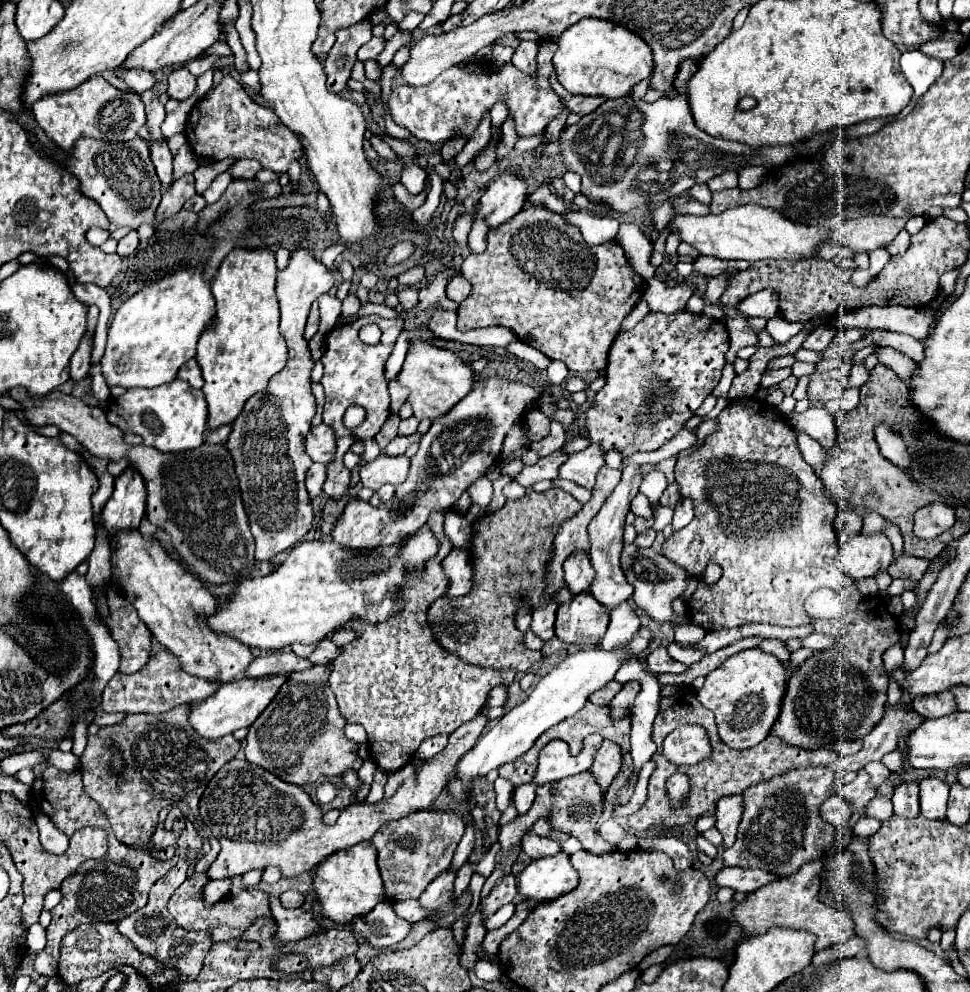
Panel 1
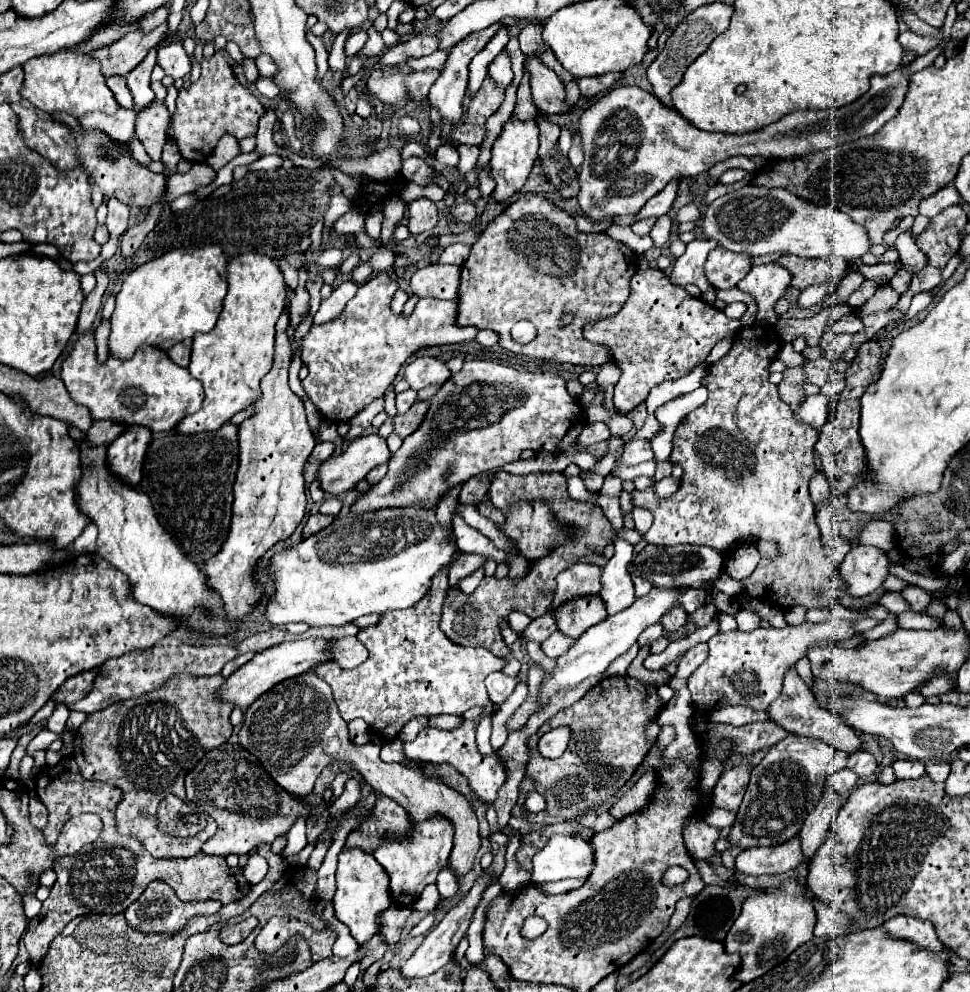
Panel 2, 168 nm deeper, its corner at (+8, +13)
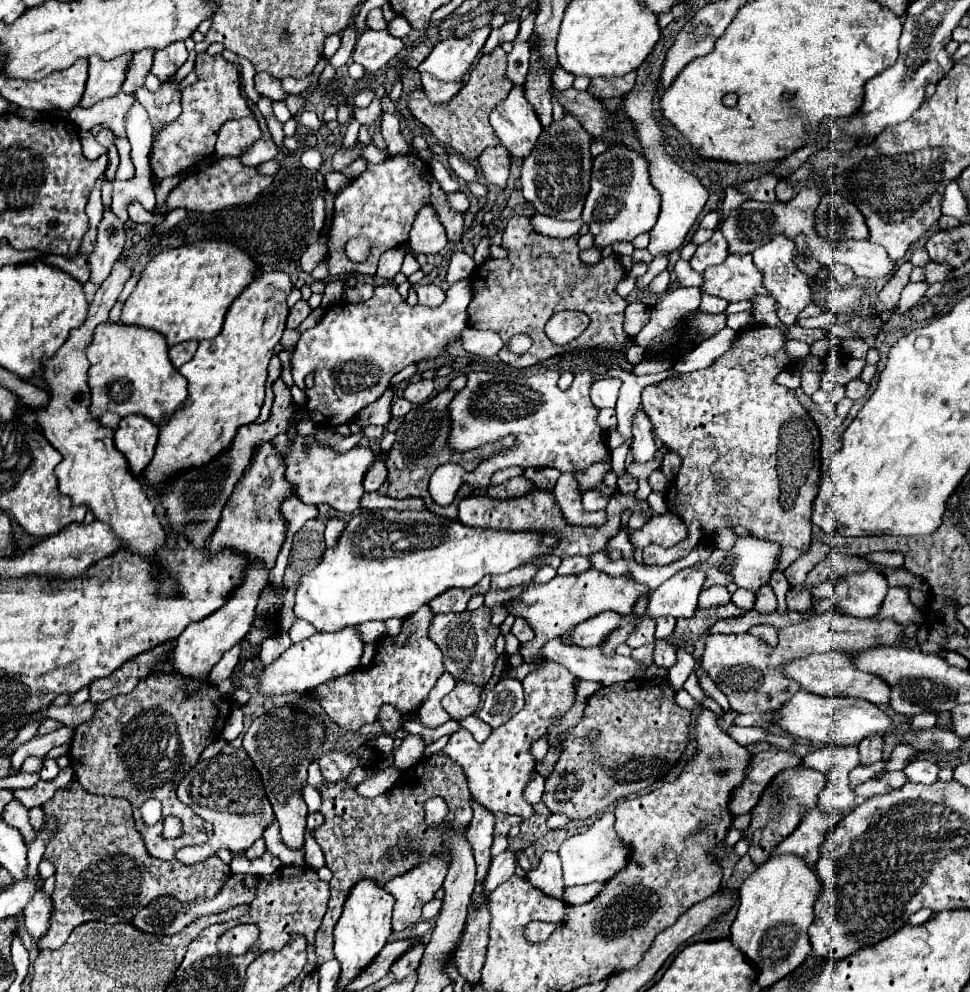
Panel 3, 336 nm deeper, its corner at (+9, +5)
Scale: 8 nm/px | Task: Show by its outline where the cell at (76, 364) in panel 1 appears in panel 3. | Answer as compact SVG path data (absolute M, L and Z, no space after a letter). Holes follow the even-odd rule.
M105 209L103 219L99 223L95 251L87 257L87 261L91 265L91 283L101 285L109 277L115 261L123 253L125 235L127 235L125 223L115 213Z

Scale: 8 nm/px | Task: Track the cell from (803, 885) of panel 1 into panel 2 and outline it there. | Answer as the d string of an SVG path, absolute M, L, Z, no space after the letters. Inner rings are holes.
M828 785L824 787L822 791L822 799L816 803L816 807L810 811L808 819L804 821L804 827L800 831L800 837L802 837L802 851L804 855L810 859L820 843L824 843L826 839L826 833L828 833L828 827L830 823L834 821L836 813L840 811L840 807L844 805L844 797L836 791L832 791Z

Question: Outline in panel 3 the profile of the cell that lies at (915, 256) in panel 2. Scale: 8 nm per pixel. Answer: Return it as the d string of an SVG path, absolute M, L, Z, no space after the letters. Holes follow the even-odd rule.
M929 261L923 269L925 269L925 283L927 283L927 285L949 281L949 271L951 271L949 265L941 265L941 263Z

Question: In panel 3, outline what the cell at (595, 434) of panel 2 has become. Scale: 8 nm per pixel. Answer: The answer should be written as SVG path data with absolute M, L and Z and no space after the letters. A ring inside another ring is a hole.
M605 408L599 411L597 422L603 431L609 431L612 427L613 430L617 428L617 417L615 409Z

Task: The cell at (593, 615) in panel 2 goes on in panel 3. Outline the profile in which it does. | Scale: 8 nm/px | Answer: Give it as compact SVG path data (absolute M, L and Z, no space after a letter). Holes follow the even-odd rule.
M605 611L603 615L595 615L587 619L587 623L579 623L579 627L573 627L569 633L569 639L573 645L579 647L597 647L609 635L621 625L621 615L613 611Z

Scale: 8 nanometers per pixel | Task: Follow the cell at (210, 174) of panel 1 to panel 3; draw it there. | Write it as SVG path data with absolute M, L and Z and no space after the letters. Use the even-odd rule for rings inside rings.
M285 77L285 79L279 79L281 81L281 89L285 93L293 93L293 95L299 95L305 91L305 87L309 85L309 77L305 79L295 79L295 77Z

